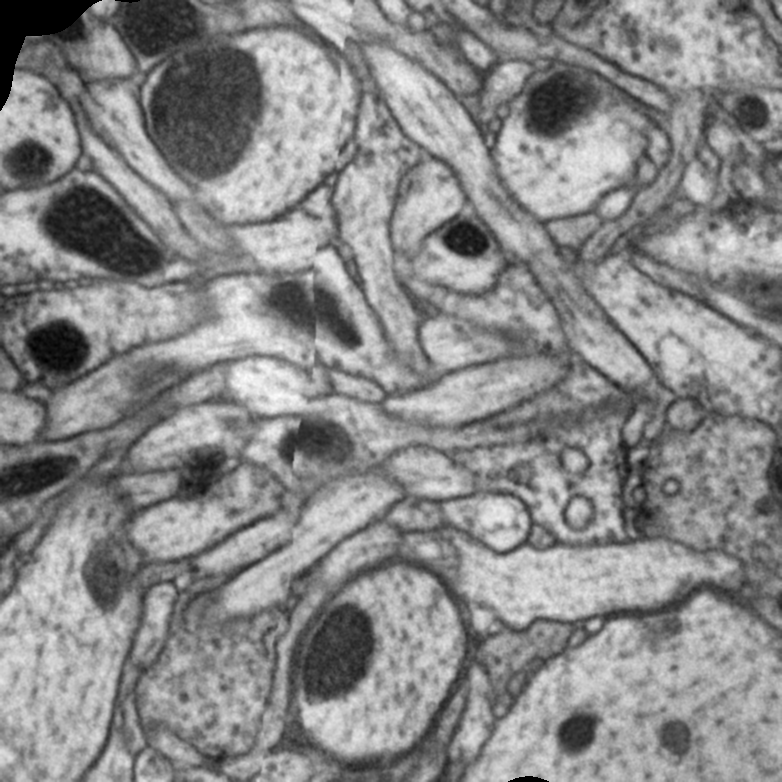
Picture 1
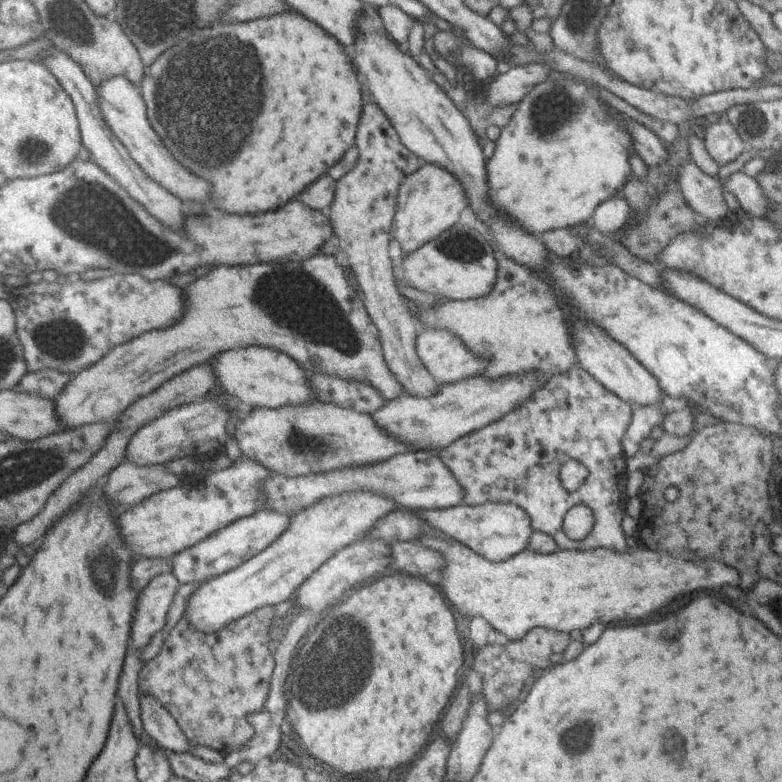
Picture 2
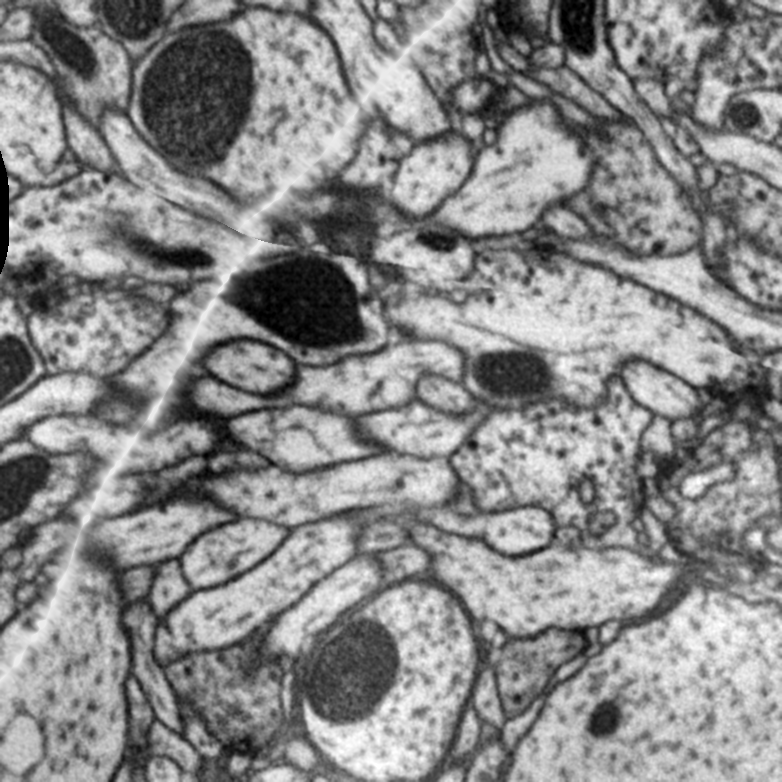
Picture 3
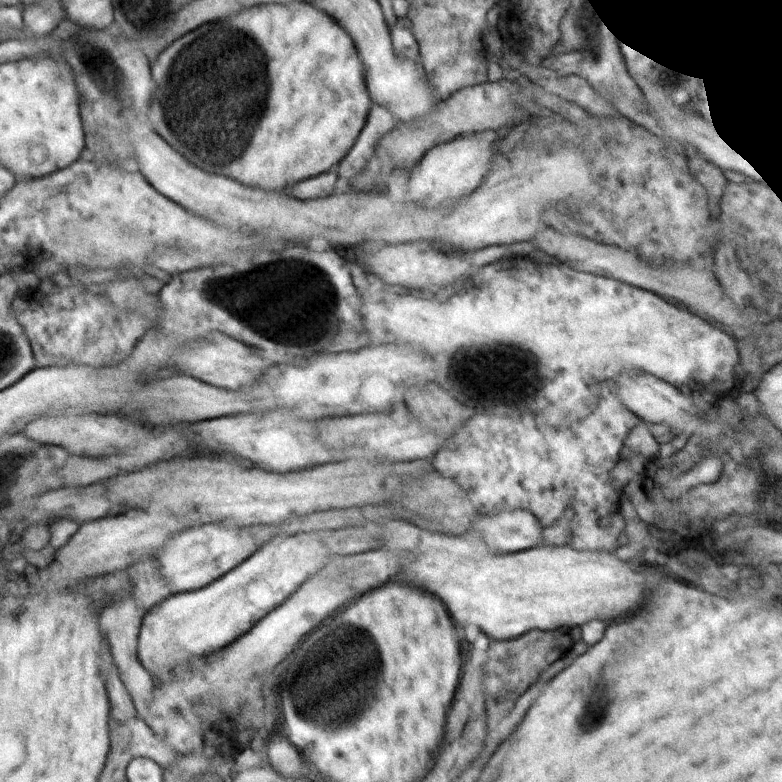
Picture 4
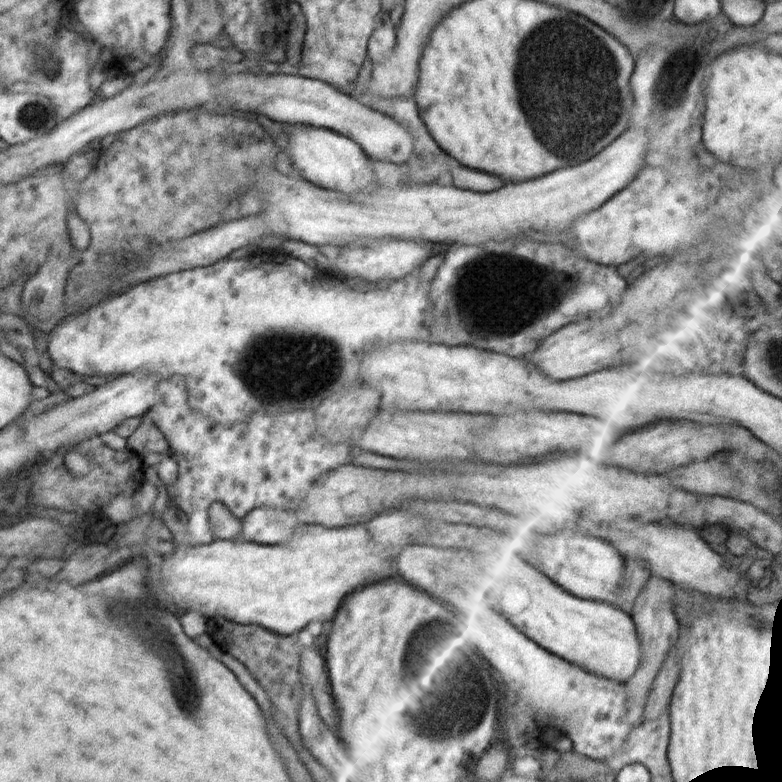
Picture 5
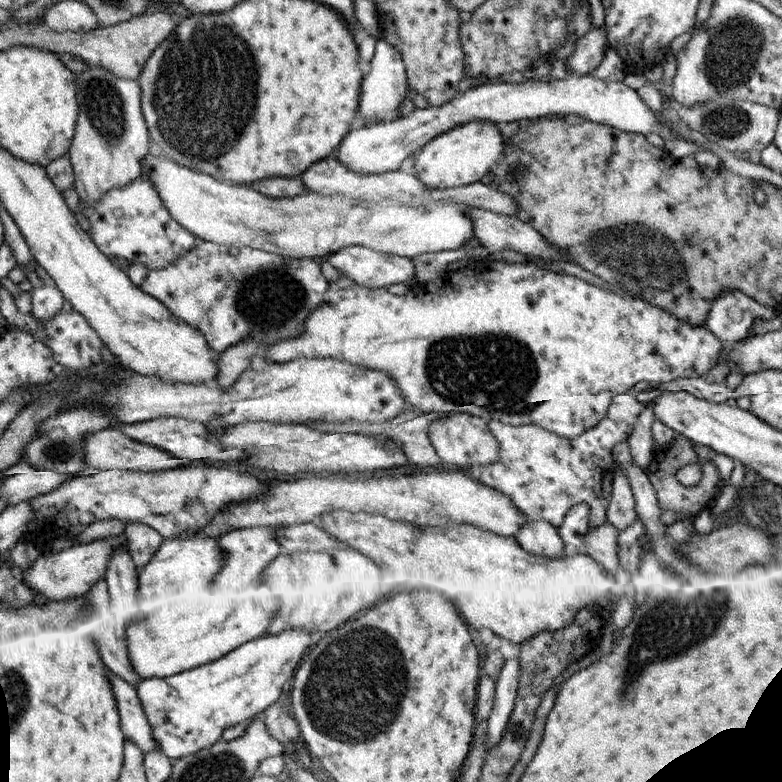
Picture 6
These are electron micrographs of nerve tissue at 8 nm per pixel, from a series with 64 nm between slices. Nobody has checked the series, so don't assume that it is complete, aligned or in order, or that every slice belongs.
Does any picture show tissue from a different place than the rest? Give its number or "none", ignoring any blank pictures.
none

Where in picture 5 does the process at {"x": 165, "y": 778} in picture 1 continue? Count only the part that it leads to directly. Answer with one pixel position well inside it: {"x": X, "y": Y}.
{"x": 631, "y": 781}

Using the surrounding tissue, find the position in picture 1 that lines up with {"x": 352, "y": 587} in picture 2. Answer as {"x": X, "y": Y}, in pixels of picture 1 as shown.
{"x": 353, "y": 578}

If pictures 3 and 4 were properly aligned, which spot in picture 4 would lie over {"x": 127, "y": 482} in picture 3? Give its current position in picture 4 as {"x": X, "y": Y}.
{"x": 111, "y": 484}

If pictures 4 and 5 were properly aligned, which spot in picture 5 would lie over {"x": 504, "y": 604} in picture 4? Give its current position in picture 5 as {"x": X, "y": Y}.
{"x": 282, "y": 598}

